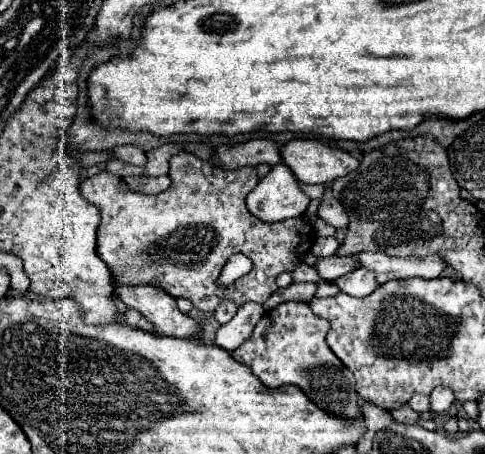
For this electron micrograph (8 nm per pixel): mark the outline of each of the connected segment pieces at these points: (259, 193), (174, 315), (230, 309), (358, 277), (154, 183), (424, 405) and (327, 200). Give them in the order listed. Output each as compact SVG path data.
M277 164L271 172L259 180L255 190L247 196L247 208L263 222L283 222L287 218L299 218L309 206L309 198L301 192L295 174Z
M115 286L115 294L129 306L141 312L153 324L157 336L201 340L201 326L187 314L181 314L175 298L155 286Z
M223 300L223 302L219 302L219 306L217 306L217 310L215 310L215 318L217 318L219 324L227 324L227 322L235 316L235 312L237 312L235 302Z
M353 270L341 278L337 278L333 282L341 292L355 296L355 298L365 298L367 294L371 294L379 284L375 282L375 274L371 270Z
M131 176L125 178L127 186L131 186L131 190L141 192L141 194L157 194L163 192L171 186L171 178L169 176L159 176L159 178L151 178L151 176L143 176L139 182L139 176Z
M413 394L411 400L409 400L409 406L411 406L413 410L425 414L425 412L429 412L429 398L423 396L423 394Z
M331 188L326 190L323 200L319 202L319 218L323 218L333 228L347 228L349 220L343 206L333 198Z

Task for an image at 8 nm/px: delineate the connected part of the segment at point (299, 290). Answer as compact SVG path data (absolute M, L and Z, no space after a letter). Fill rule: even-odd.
M293 282L291 286L287 288L279 288L275 294L271 294L271 298L267 298L267 302L263 304L265 310L269 308L275 308L279 306L279 302L287 302L287 300L301 300L301 302L309 302L315 294L315 284L313 282L303 282L303 284L297 284Z

